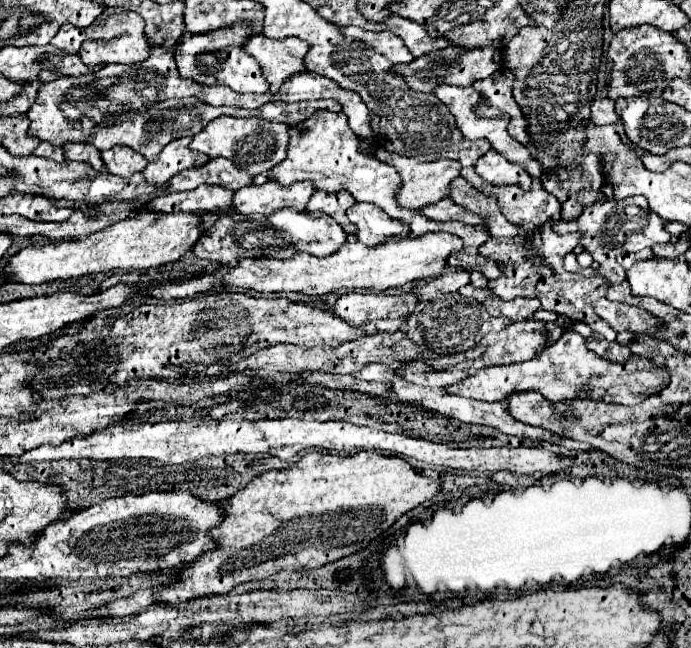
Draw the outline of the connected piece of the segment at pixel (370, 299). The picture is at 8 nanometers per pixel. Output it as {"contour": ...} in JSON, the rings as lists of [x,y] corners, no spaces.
{"contour":[[[348,293],[342,295],[334,307],[334,313],[350,325],[366,325],[376,319],[408,319],[418,305],[418,295],[360,295]]]}

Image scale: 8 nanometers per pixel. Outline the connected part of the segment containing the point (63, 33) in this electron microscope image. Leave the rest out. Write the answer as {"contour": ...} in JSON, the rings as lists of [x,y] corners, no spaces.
{"contour":[[[66,23],[64,27],[60,27],[56,37],[52,39],[52,45],[60,47],[62,51],[68,51],[68,53],[78,53],[78,49],[80,49],[84,39],[86,39],[86,31],[84,29],[72,27],[70,23]]]}

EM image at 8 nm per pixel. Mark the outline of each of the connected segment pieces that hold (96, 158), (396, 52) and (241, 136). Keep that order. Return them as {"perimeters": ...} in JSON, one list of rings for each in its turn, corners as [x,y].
{"perimeters":[[[[66,143],[64,155],[68,161],[84,161],[96,167],[96,171],[104,171],[104,161],[100,159],[100,151],[88,143]]],[[[344,27],[342,33],[350,39],[360,39],[360,41],[370,43],[370,47],[374,47],[374,51],[380,51],[380,55],[388,57],[392,63],[410,63],[414,57],[404,47],[404,43],[392,33],[372,33],[372,31],[364,31],[360,27]]],[[[218,117],[210,121],[190,143],[192,151],[204,153],[208,157],[224,157],[232,159],[236,167],[244,169],[250,175],[268,173],[272,167],[276,167],[280,161],[286,159],[288,151],[288,125],[266,121],[266,119],[234,119],[234,117]]]]}

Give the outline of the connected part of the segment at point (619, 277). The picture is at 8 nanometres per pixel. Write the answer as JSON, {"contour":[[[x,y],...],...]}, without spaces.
{"contour":[[[608,185],[602,187],[602,193],[606,195],[604,201],[584,207],[582,215],[574,221],[568,221],[568,223],[556,221],[554,231],[556,233],[570,233],[570,231],[584,233],[582,245],[594,257],[594,261],[600,263],[598,273],[604,275],[610,285],[616,285],[616,283],[622,283],[626,279],[624,267],[616,261],[616,257],[622,251],[640,251],[644,247],[656,245],[656,243],[668,243],[672,239],[672,235],[664,229],[666,221],[660,219],[658,215],[652,215],[652,211],[648,211],[648,199],[628,197],[628,199],[618,201],[618,199],[614,199],[612,189]]]}

